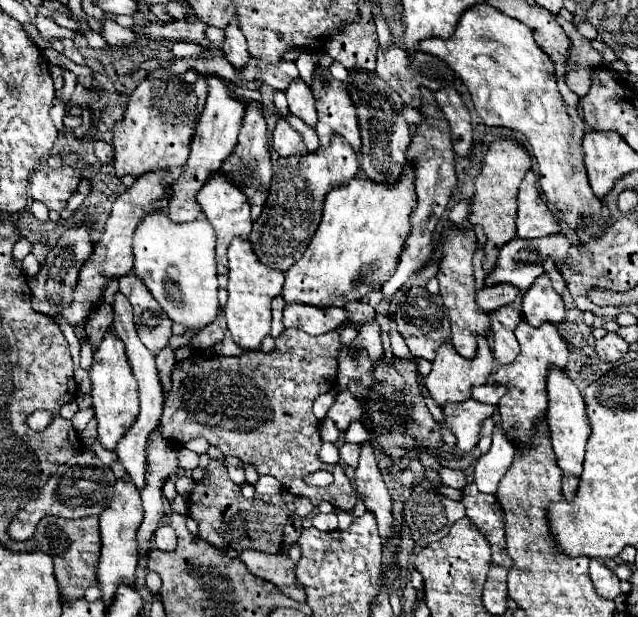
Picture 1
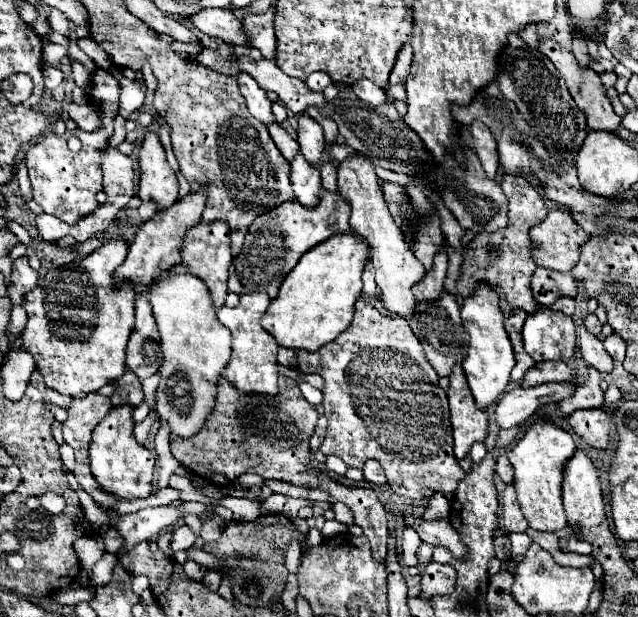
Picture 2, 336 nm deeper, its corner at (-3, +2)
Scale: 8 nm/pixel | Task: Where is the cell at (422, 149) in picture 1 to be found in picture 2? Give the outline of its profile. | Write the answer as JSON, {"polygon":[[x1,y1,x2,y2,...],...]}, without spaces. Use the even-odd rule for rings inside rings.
{"polygon":[[441,250,437,256,435,256,435,266,431,272,425,274,425,278,415,284,415,298,419,302,423,300,439,300,441,292,443,292,443,280,445,280,445,274,447,274,447,254]]}

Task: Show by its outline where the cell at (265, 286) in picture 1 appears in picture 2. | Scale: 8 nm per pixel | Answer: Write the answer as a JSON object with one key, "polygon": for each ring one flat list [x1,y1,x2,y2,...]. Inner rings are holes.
{"polygon":[[249,292,249,294,241,294,239,306,235,308,223,306,217,310,219,322,223,322,233,334,233,354,223,376,243,394,269,394,269,396,279,394,279,388,277,388,277,378,279,378,277,348,279,346,267,332,263,332,259,324,269,302,271,300,267,298,265,292]]}

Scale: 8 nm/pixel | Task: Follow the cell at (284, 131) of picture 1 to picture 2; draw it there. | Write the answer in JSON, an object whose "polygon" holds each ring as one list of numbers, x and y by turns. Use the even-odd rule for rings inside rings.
{"polygon":[[303,154,295,156,291,162,291,184,295,190,295,198,301,200,303,206,317,206,321,200,321,174,317,168,307,164]]}

